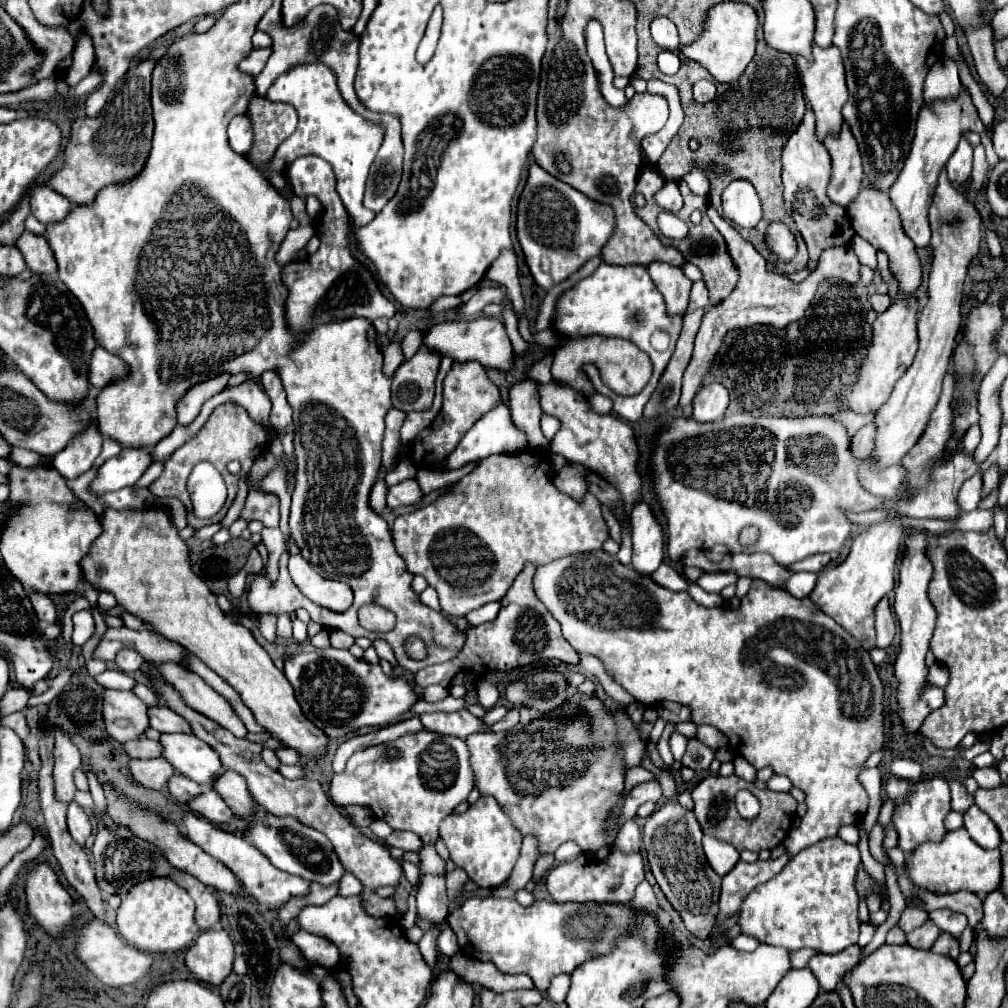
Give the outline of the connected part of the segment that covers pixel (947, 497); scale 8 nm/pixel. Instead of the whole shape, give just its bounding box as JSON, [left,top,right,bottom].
[896,373,960,521]

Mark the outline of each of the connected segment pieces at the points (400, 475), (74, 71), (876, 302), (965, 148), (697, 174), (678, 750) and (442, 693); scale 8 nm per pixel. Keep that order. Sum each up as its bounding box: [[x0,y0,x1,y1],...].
[[386,455,416,487],[66,35,95,87],[870,293,890,313],[946,139,972,187],[690,167,708,197],[670,733,688,761],[424,685,448,703]]

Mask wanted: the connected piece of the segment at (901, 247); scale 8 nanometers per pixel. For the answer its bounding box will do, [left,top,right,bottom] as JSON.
[846,185,922,299]

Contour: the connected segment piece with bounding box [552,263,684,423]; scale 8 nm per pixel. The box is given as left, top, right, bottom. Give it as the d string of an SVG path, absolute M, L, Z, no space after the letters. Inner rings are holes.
M602 263L602 265L598 265L598 269L592 275L582 279L582 283L574 285L570 291L564 291L558 297L558 307L554 309L554 327L552 329L558 331L566 339L578 339L578 337L594 335L594 333L622 337L622 339L636 343L642 351L646 351L650 355L652 365L654 365L652 377L650 377L648 385L638 395L632 395L632 397L616 395L612 389L604 387L602 381L596 381L598 375L596 375L594 365L584 365L584 373L588 375L594 389L614 401L612 413L634 423L642 417L642 407L650 399L650 393L656 389L656 383L662 377L662 371L666 369L666 365L674 353L678 335L682 331L682 323L684 323L684 319L680 315L668 315L666 303L664 303L660 291L654 287L646 267Z

